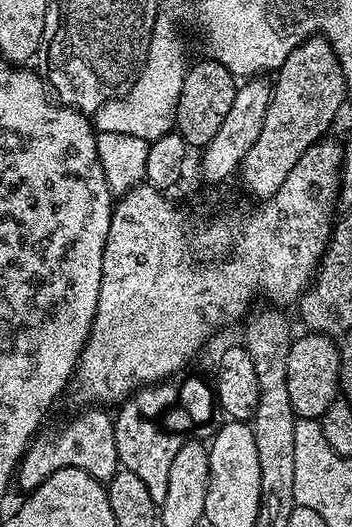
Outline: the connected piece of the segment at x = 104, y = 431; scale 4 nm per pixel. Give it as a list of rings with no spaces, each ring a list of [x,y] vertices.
[[[86,410],[83,416],[66,424],[55,436],[39,435],[26,450],[16,469],[16,484],[29,494],[43,484],[56,470],[75,468],[92,474],[92,478],[109,482],[120,471],[116,434],[114,433],[114,416],[106,410]]]

